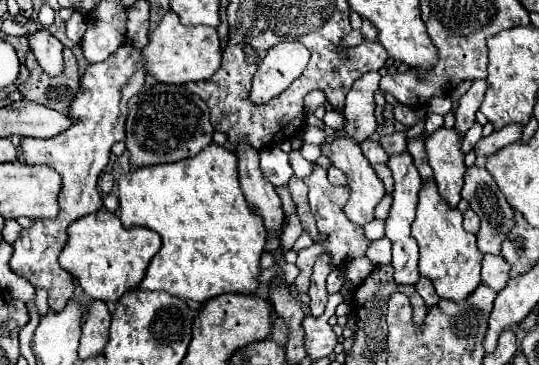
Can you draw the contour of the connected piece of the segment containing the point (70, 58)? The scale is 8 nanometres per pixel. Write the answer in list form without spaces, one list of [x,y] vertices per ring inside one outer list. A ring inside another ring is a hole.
[[[69,48],[63,50],[65,61],[65,72],[57,78],[47,76],[37,60],[33,58],[31,50],[27,54],[27,68],[31,70],[31,76],[25,84],[19,86],[19,92],[23,94],[25,100],[43,104],[47,108],[67,112],[69,104],[73,102],[73,96],[77,96],[79,88],[79,72],[77,72],[77,60]]]

